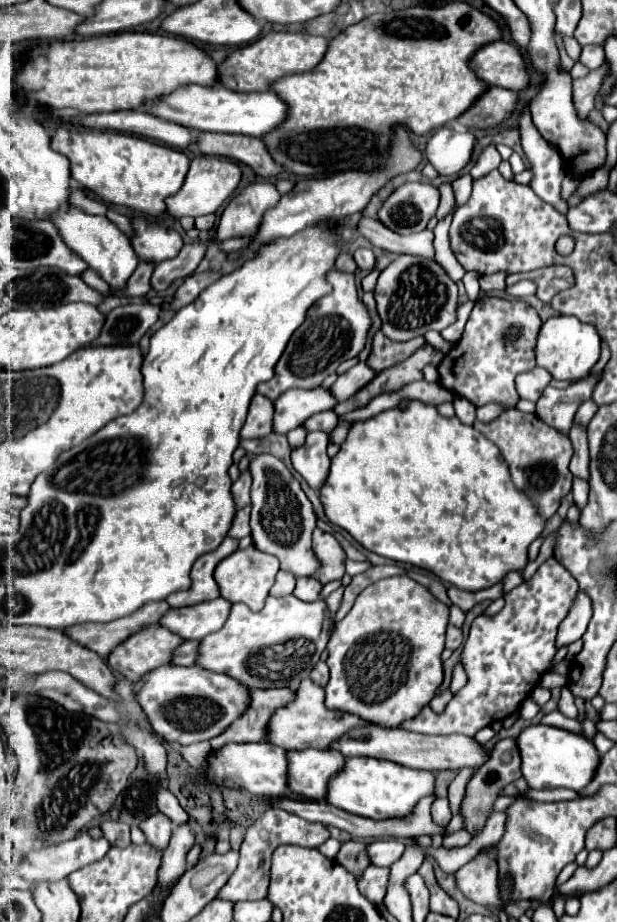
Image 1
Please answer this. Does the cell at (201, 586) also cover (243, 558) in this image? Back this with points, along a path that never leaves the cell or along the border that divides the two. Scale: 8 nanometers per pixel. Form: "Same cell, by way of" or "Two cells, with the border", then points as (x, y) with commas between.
Two cells, with the border (220, 596), (218, 584), (213, 576), (215, 568), (222, 559), (225, 559), (228, 555), (239, 549)

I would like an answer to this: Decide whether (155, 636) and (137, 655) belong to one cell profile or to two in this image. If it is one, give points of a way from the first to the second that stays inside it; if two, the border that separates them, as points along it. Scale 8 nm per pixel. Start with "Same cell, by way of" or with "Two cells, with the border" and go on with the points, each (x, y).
Same cell, by way of (145, 646)

